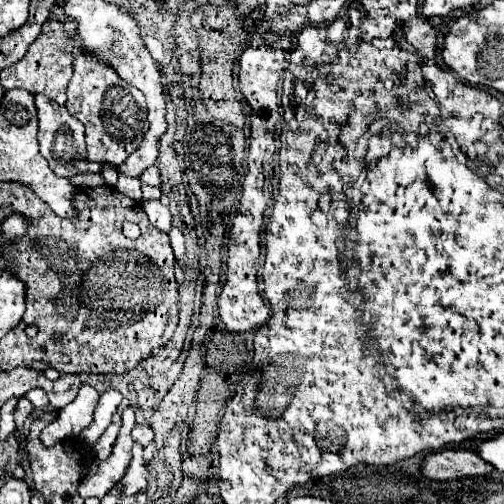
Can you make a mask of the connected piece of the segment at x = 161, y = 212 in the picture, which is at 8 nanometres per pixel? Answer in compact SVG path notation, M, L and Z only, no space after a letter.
M142 200L140 206L146 212L146 216L150 218L150 222L158 230L168 232L172 228L172 214L170 214L170 210L168 210L166 204L162 204L160 200Z

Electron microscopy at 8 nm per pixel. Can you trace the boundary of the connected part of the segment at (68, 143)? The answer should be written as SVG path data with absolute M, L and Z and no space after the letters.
M32 94L32 96L34 96L38 124L40 124L40 130L38 130L40 152L48 160L50 168L54 170L54 174L64 176L64 178L72 178L74 174L80 174L80 172L100 172L102 170L100 164L86 160L84 124L80 120L76 120L74 116L70 116L70 112L66 110L66 106L60 106L60 104L52 102L44 94Z

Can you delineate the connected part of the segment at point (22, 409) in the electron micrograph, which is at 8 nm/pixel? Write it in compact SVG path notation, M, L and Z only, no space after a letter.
M20 398L20 400L18 400L16 410L14 410L14 418L16 418L18 428L20 428L20 426L24 424L24 420L32 414L32 410L34 410L34 406L32 406L32 402L30 402L28 398Z

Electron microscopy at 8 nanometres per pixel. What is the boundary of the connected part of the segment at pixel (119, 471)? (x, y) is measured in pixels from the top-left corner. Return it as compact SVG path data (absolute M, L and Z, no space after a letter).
M128 406L124 408L122 412L122 428L118 432L118 438L116 438L116 444L112 448L112 454L100 462L98 466L98 472L96 474L88 474L78 492L82 498L90 498L90 496L96 496L96 498L102 498L114 484L118 484L118 480L124 476L126 468L128 468L128 462L132 460L132 438L130 438L130 430L134 428L134 408Z

